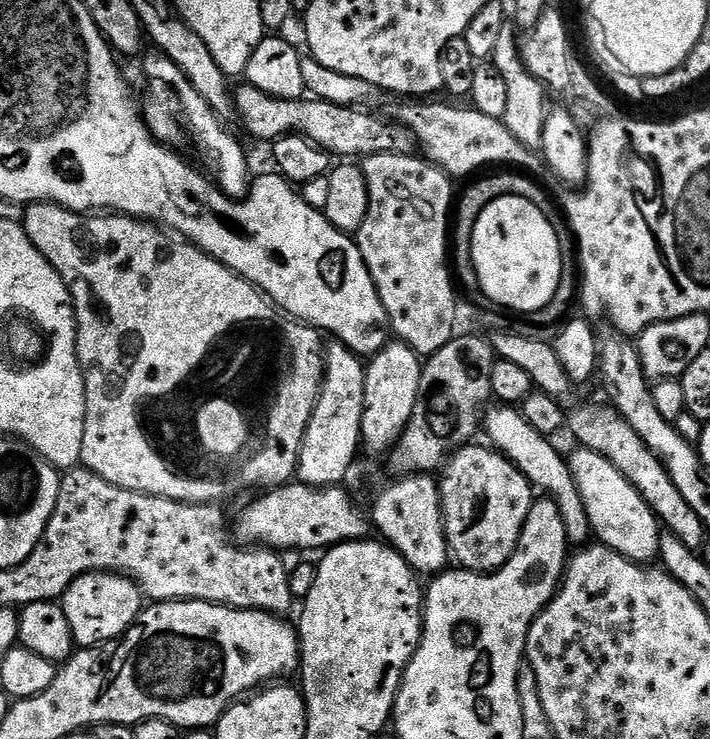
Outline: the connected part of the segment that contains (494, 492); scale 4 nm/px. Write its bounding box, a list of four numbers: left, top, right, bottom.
[439,446,534,572]

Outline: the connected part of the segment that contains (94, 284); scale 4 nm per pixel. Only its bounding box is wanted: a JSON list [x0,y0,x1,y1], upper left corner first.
[22,204,324,504]

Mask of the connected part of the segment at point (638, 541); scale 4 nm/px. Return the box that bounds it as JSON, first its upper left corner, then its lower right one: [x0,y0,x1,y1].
[568,447,660,565]

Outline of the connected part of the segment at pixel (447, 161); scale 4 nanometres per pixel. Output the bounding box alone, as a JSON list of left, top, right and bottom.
[398,102,533,178]

